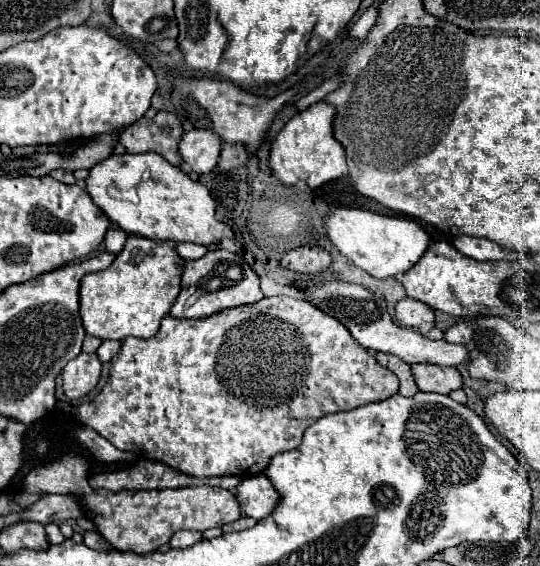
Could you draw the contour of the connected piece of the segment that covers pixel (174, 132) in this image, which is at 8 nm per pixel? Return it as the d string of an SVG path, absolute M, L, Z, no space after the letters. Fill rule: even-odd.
M158 112L152 120L140 118L138 122L124 128L120 134L120 144L124 144L132 154L156 152L170 164L180 166L182 158L178 154L178 142L182 134L184 128L172 112Z

